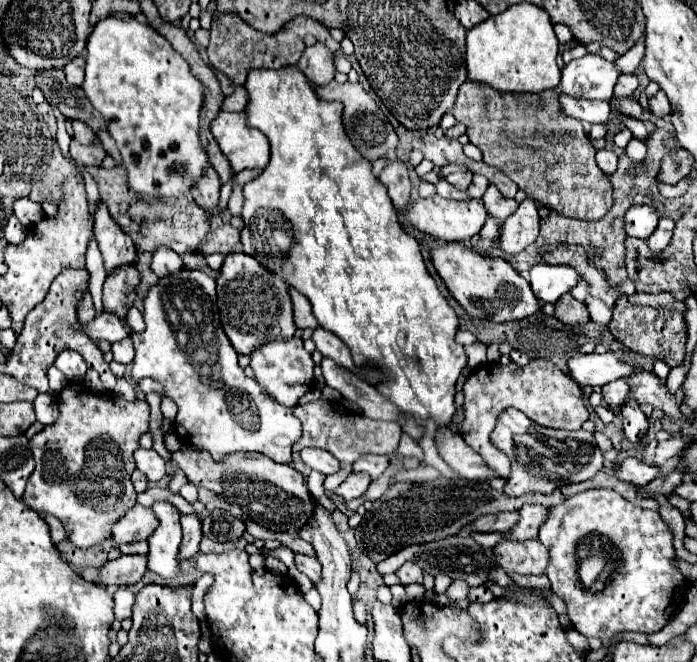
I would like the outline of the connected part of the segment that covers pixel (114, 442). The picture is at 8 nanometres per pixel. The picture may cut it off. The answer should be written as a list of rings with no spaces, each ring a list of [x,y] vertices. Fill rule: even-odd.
[[[65,386],[59,394],[59,418],[45,426],[29,440],[29,450],[35,460],[35,472],[29,476],[29,484],[23,494],[23,502],[39,512],[53,514],[65,526],[67,538],[77,548],[91,548],[111,538],[113,524],[135,506],[135,488],[131,474],[135,470],[133,452],[139,448],[139,436],[149,430],[149,404],[141,400],[125,402],[117,396],[99,396],[89,392],[87,386]]]

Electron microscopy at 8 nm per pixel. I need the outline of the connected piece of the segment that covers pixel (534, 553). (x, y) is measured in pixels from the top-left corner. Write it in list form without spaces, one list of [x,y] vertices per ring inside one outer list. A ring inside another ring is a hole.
[[[501,540],[495,546],[495,560],[507,574],[545,574],[549,552],[539,540],[509,542]]]

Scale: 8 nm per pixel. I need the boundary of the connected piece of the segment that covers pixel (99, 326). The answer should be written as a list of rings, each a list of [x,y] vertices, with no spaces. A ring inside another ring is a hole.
[[[99,314],[93,318],[93,322],[89,326],[81,326],[83,332],[87,332],[87,336],[91,338],[105,338],[107,342],[121,342],[123,338],[129,336],[129,326],[125,322],[121,322],[121,318],[117,316],[109,316],[109,314]]]

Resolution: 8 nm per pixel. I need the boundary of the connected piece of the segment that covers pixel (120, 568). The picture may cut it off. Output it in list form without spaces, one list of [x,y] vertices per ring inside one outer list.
[[[119,556],[99,568],[99,580],[107,588],[135,584],[147,570],[147,556]]]

